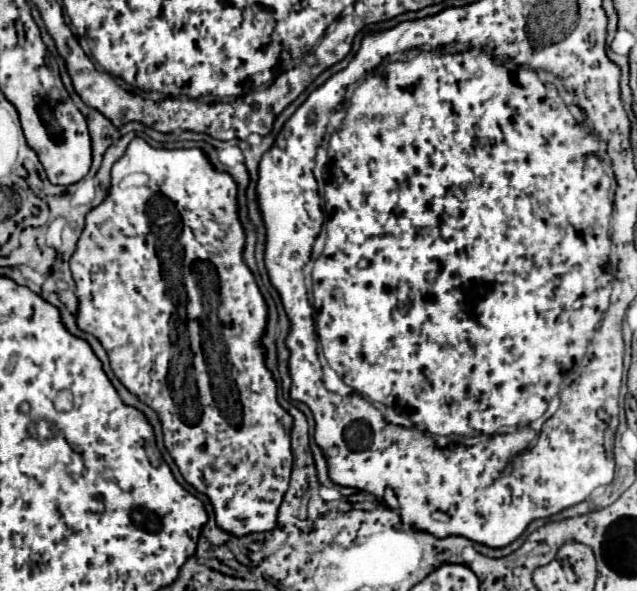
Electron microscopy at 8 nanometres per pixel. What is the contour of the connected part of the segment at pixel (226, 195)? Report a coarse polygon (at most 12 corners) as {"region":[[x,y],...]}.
{"region":[[135,137],[77,327],[217,525],[271,531],[293,417],[237,183]]}

